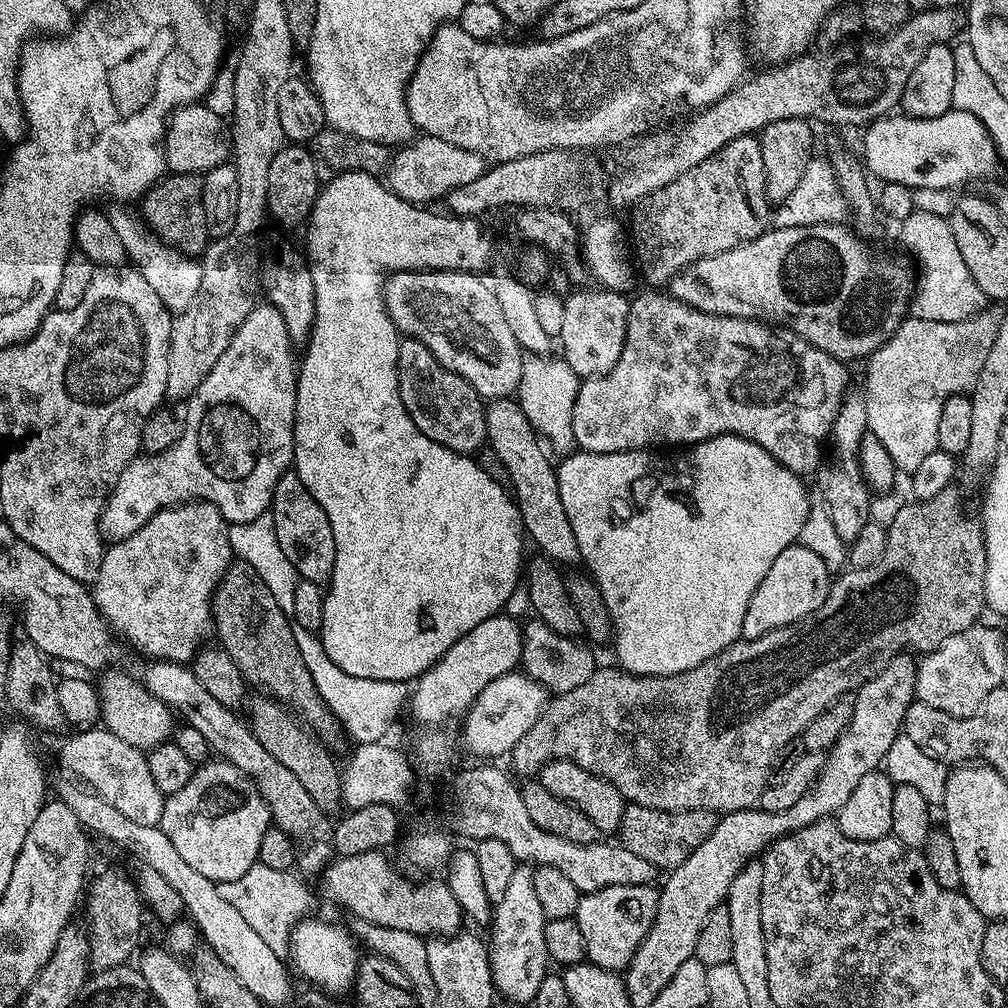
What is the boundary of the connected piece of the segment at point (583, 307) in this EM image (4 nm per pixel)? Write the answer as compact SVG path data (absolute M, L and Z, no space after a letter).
M595 291L572 292L563 297L562 330L558 337L558 343L564 347L562 359L584 380L614 370L614 362L622 358L622 346L626 342L629 297L622 292Z

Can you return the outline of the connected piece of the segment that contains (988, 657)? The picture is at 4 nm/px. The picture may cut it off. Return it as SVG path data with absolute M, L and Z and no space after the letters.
M973 626L962 630L962 634L954 634L942 642L934 651L927 653L919 661L916 670L916 700L930 706L934 710L942 710L951 716L969 716L982 706L982 698L990 694L990 690L1001 687L1004 680L1004 644L1000 636L992 628Z

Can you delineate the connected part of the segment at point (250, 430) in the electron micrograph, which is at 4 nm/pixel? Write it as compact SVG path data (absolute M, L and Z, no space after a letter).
M257 303L254 310L238 326L230 346L222 350L222 358L214 362L214 370L206 374L202 386L186 401L186 430L170 450L155 454L140 454L122 470L118 482L112 487L108 501L100 515L100 534L105 541L115 542L130 538L154 514L164 508L186 504L194 500L207 500L222 514L229 525L251 522L267 513L272 506L274 486L278 478L289 471L294 460L292 431L296 425L296 374L297 361L292 361L294 345L288 337L286 322L272 304Z

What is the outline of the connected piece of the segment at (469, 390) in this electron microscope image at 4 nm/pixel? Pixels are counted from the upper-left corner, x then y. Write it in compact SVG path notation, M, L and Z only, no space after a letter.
M411 338L401 339L396 373L402 406L406 406L406 414L410 414L414 426L418 426L426 438L438 442L438 446L465 454L476 454L480 447L485 447L488 435L484 422L485 401L470 382L441 366L426 345Z

